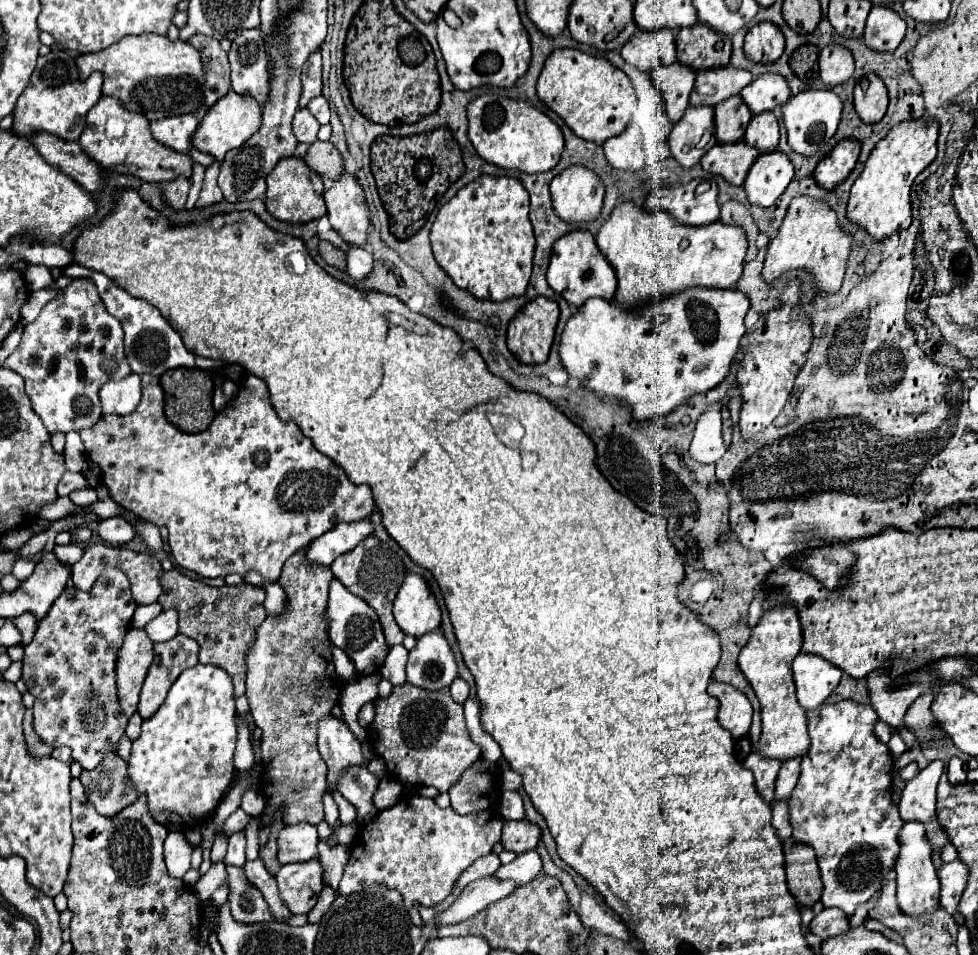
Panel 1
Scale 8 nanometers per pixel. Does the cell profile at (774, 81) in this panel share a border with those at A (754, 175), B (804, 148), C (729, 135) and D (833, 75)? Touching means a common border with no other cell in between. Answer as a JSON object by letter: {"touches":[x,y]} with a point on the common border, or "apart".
{"A":"apart","B":{"touches":[784,103]},"C":{"touches":[745,104]},"D":"apart"}

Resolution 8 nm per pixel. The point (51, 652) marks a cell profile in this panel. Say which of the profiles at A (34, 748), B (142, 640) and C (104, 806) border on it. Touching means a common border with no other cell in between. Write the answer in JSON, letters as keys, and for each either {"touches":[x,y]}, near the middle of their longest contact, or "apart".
{"A":{"touches":[34,731]},"B":{"touches":[115,678]},"C":{"touches":[101,759]}}

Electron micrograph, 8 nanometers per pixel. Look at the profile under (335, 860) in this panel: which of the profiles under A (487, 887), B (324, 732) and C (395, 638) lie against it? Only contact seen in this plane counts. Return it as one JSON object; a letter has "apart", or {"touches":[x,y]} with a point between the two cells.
{"A":"apart","B":"apart","C":"apart"}

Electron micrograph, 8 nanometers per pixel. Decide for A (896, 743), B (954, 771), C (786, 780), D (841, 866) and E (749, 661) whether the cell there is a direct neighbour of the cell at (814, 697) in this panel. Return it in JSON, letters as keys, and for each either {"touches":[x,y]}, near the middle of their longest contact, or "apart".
{"A":"apart","B":"apart","C":"apart","D":{"touches":[817,708]},"E":{"touches":[794,685]}}

